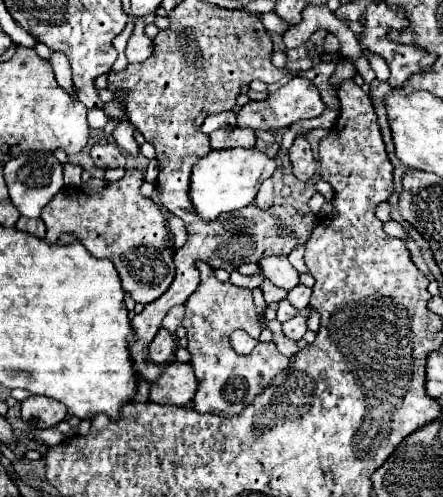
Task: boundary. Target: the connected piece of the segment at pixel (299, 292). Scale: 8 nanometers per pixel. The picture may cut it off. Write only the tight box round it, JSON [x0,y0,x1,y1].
[286,284,312,310]

